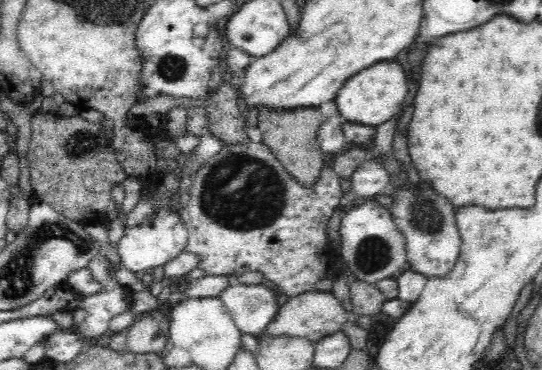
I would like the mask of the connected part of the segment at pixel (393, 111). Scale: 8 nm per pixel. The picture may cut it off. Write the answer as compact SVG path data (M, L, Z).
M392 59L372 64L364 71L350 77L335 95L335 102L339 113L346 121L377 127L399 115L406 93L408 93L408 83L404 69L396 59Z

